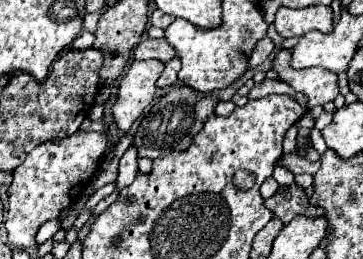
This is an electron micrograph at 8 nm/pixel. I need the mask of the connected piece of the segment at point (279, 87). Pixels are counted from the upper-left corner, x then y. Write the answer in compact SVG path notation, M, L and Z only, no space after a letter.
M263 79L261 83L255 83L253 87L251 87L251 91L249 91L249 99L263 99L263 97L269 97L269 95L275 95L275 93L283 93L283 95L289 95L289 97L293 97L295 101L299 101L299 103L307 103L307 95L303 95L303 93L297 93L291 85L287 85L287 83L283 83L283 81L279 81L279 79Z

